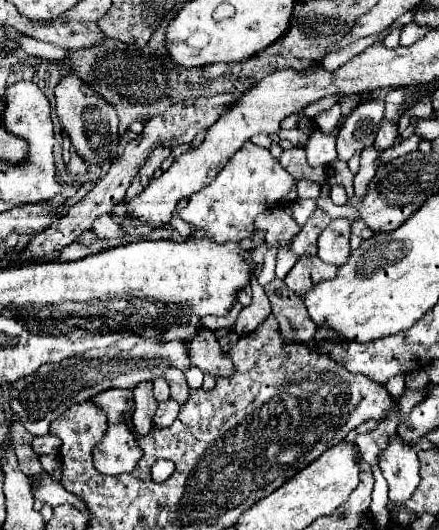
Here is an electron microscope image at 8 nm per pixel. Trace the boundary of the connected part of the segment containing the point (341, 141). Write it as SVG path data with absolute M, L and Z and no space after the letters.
M366 101L354 109L346 119L344 127L338 131L338 159L350 159L354 153L360 153L364 147L374 143L378 125L384 115L384 101Z

